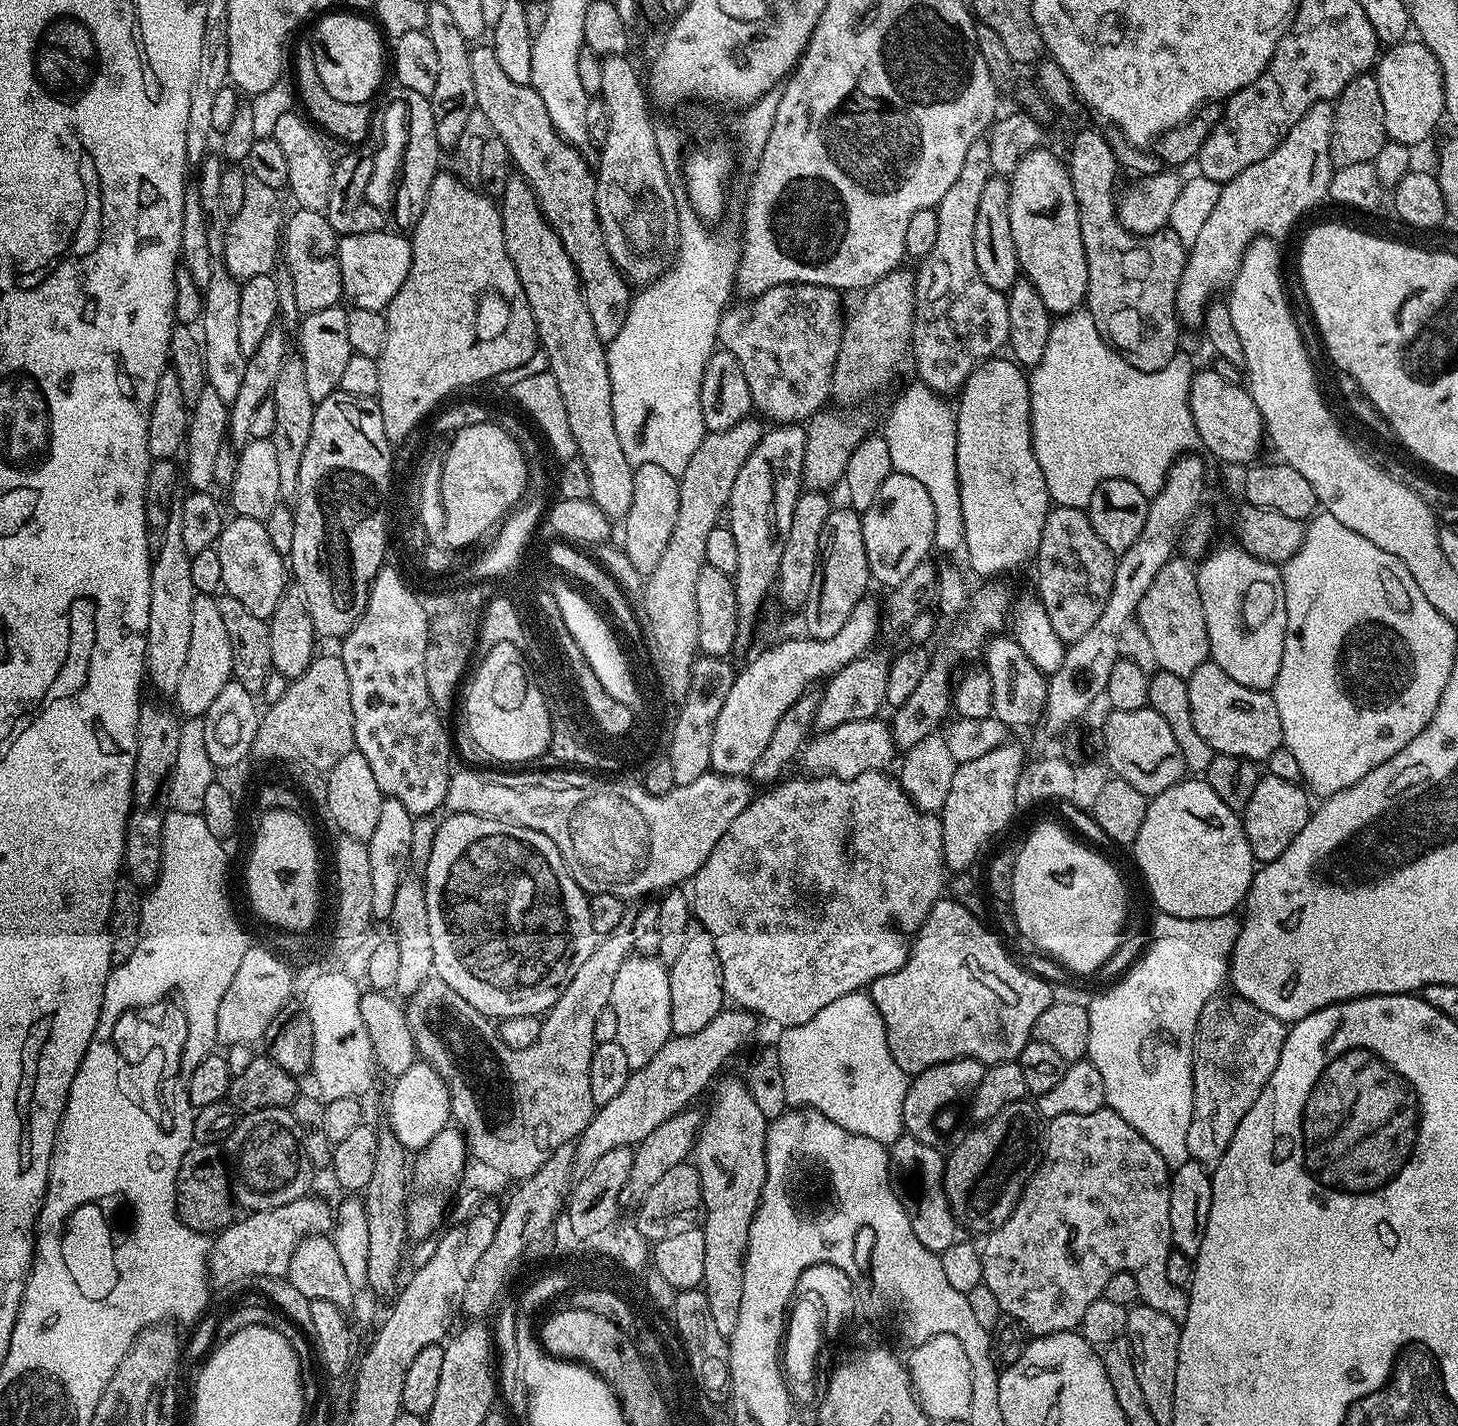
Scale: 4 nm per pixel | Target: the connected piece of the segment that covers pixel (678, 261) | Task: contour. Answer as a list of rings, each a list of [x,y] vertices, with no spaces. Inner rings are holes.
[[[684,202],[678,208],[678,230],[680,239],[676,242],[676,251],[670,267],[659,278],[652,281],[643,290],[633,295],[632,302],[628,306],[626,322],[622,330],[618,330],[618,338],[607,341],[606,351],[608,354],[608,369],[610,370],[610,386],[612,387],[612,405],[614,406],[614,430],[618,430],[618,442],[622,442],[622,454],[633,466],[638,464],[653,464],[669,474],[680,477],[686,470],[686,462],[698,450],[700,443],[704,441],[706,429],[702,418],[702,406],[700,405],[700,387],[702,386],[702,374],[704,363],[711,358],[712,353],[718,348],[718,326],[725,308],[729,307],[734,296],[734,285],[736,282],[736,266],[738,263],[738,252],[735,247],[731,248],[724,240],[719,240],[714,233],[708,232],[709,225],[697,216],[691,204]],[[640,316],[664,316],[664,320],[640,320]]]

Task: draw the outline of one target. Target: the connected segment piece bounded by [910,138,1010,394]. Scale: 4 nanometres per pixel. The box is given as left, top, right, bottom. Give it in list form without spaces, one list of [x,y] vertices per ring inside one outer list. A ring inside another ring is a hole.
[[[987,139],[970,142],[970,150],[966,150],[966,159],[962,162],[958,179],[950,186],[950,190],[946,190],[945,196],[935,207],[938,214],[938,239],[934,241],[934,250],[930,250],[930,254],[919,261],[920,269],[914,272],[916,305],[910,360],[916,363],[919,383],[941,394],[955,393],[963,388],[964,379],[976,369],[976,365],[993,359],[999,353],[996,351],[1008,343],[1010,314],[1007,295],[994,290],[994,286],[984,281],[978,270],[978,262],[974,259],[974,222],[978,218],[978,202],[982,202],[982,190],[986,190],[986,182],[993,179]]]

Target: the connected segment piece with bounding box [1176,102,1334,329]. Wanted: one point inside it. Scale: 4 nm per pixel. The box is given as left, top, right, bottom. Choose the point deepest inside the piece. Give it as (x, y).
(1266, 199)

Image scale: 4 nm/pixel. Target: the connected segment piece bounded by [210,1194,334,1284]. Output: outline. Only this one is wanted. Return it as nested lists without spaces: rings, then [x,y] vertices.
[[[309,1194],[286,1206],[253,1211],[253,1216],[237,1219],[215,1237],[210,1248],[210,1276],[220,1284],[235,1280],[247,1281],[253,1276],[283,1277],[297,1244],[305,1236],[328,1234],[333,1231],[333,1205],[323,1204]]]

